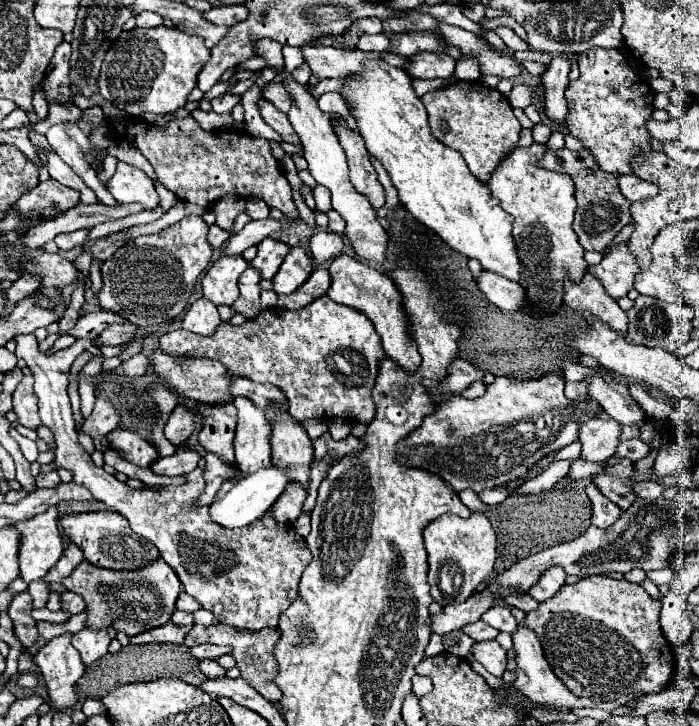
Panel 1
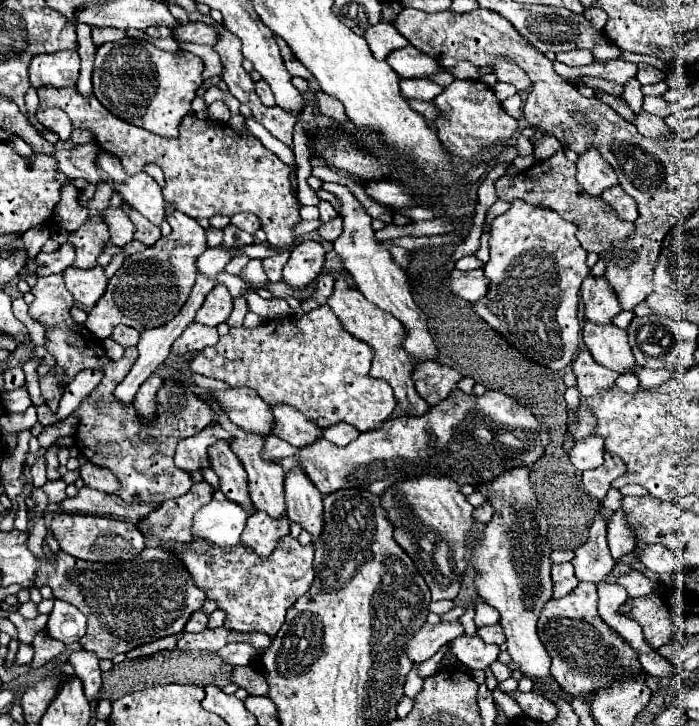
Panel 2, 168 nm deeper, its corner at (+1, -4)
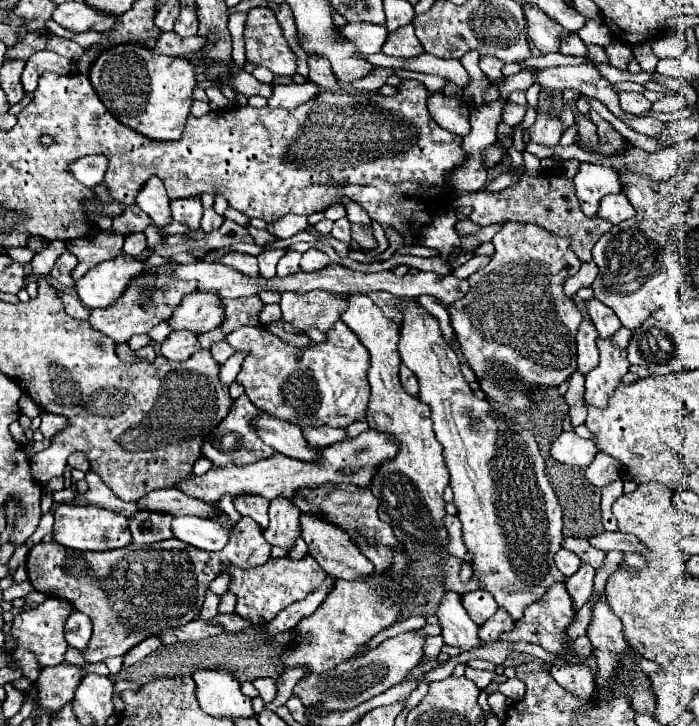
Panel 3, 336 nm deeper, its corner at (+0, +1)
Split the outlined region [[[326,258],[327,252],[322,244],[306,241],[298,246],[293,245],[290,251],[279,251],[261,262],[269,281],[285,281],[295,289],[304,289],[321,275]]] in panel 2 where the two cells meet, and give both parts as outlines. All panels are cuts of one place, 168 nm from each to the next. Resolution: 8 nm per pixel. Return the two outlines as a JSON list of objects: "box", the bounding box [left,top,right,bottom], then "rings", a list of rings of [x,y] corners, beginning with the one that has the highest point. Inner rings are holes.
[{"box":[283,241,327,289],"rings":[[[306,241],[298,246],[293,245],[284,267],[283,281],[295,286],[295,289],[304,289],[321,275],[326,258],[327,252],[318,242]]]},{"box":[261,251,290,281],"rings":[[[279,251],[277,254],[274,254],[274,256],[261,260],[269,281],[283,281],[283,271],[288,263],[289,256],[290,251]]]}]

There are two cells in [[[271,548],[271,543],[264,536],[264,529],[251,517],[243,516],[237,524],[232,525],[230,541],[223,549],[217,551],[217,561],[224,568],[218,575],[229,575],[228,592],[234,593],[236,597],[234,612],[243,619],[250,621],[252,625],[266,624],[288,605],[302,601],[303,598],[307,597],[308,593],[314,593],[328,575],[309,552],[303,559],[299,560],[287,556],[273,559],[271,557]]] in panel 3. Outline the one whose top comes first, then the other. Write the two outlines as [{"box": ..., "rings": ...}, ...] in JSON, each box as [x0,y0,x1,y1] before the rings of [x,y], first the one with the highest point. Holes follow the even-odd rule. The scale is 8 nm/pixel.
[{"box":[217,516,271,569],"rings":[[[243,516],[237,524],[232,525],[230,541],[223,549],[217,551],[217,561],[223,568],[234,565],[242,569],[250,569],[267,563],[271,558],[271,548],[271,543],[264,536],[264,529],[251,517]]]},{"box":[218,552,328,625],"rings":[[[307,552],[303,559],[291,559],[287,556],[275,559],[271,557],[267,563],[250,569],[242,569],[234,565],[226,566],[218,575],[229,575],[228,592],[234,593],[236,597],[234,612],[250,621],[252,625],[260,625],[273,620],[288,605],[302,601],[308,593],[314,593],[328,574]]]}]

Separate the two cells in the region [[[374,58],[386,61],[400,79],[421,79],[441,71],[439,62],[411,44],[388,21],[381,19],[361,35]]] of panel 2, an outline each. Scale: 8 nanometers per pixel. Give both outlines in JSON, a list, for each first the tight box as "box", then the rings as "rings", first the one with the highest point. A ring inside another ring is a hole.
[{"box":[361,19,409,61],"rings":[[[381,19],[377,25],[362,31],[361,36],[366,39],[374,58],[381,61],[385,61],[390,52],[409,44],[408,40],[384,19]]]},{"box":[385,43,441,79],"rings":[[[410,43],[404,48],[390,52],[385,61],[400,75],[400,79],[421,79],[441,71],[439,62]]]}]

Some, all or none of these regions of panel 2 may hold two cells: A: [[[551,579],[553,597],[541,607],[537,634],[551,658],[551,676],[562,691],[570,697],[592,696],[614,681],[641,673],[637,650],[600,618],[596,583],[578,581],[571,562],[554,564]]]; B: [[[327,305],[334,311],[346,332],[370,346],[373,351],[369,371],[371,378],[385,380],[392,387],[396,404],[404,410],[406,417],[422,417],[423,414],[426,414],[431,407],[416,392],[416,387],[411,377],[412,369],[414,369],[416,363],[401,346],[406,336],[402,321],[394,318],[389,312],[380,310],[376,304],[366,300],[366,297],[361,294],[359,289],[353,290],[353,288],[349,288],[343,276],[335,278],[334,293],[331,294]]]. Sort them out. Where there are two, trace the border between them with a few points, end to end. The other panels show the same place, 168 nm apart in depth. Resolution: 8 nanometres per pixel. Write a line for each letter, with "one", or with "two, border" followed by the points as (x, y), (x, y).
A: two, border (579, 581), (566, 595), (552, 597)
B: one

